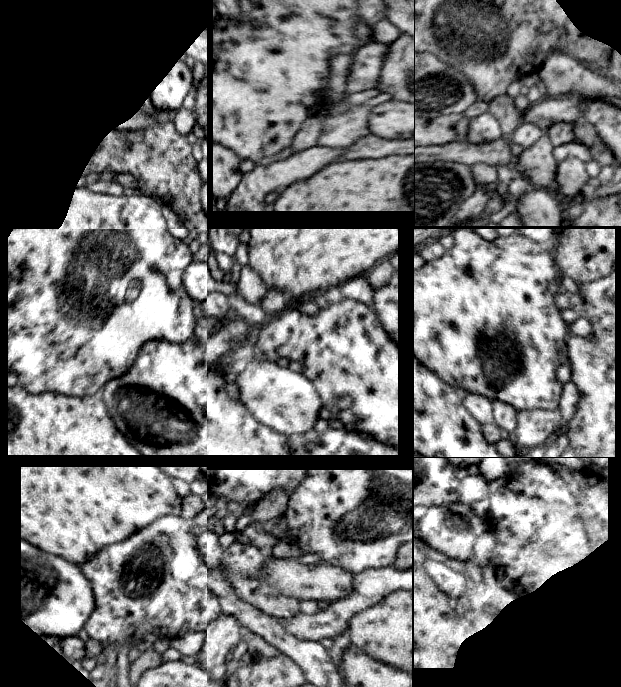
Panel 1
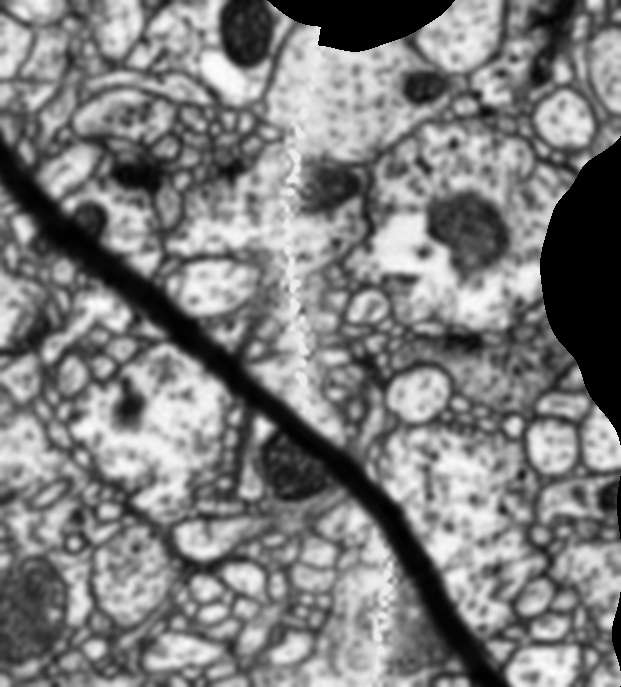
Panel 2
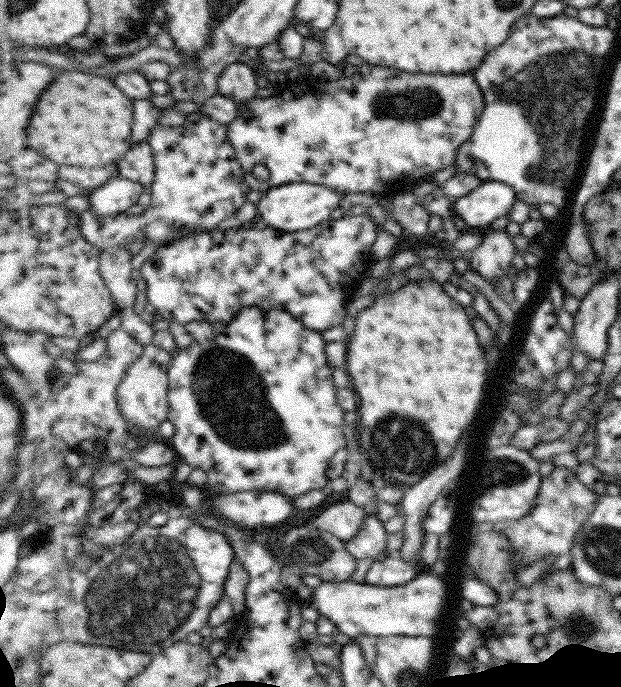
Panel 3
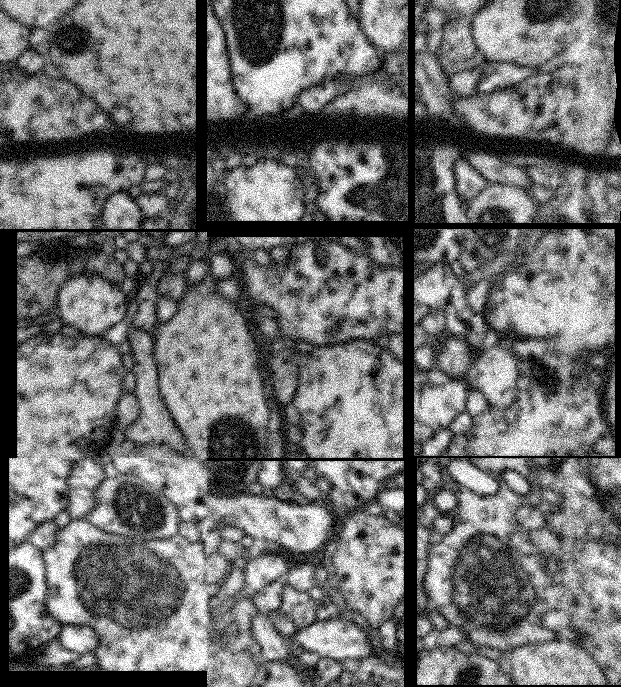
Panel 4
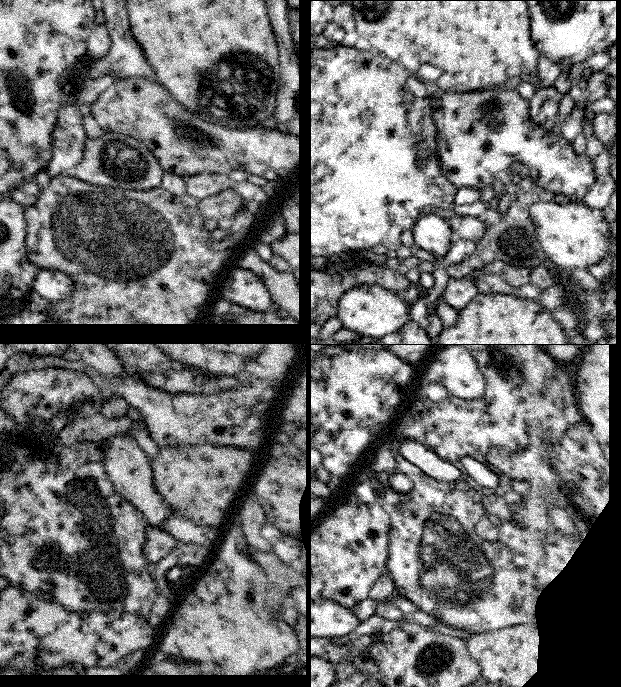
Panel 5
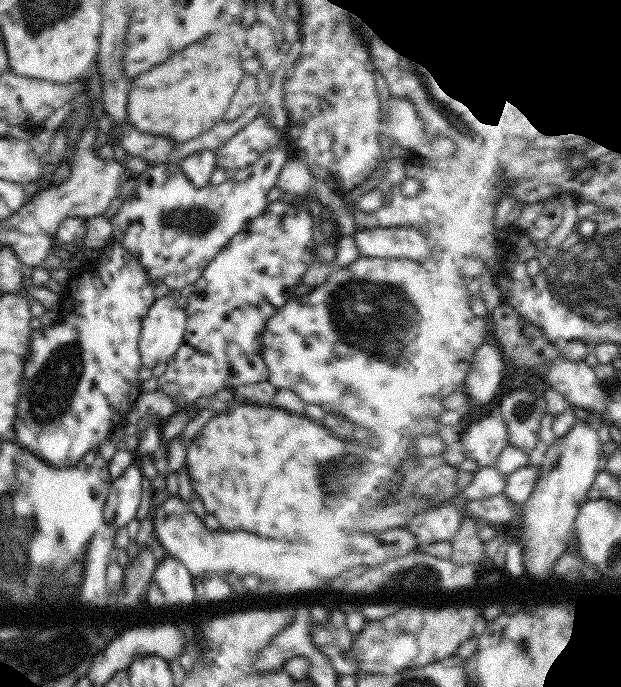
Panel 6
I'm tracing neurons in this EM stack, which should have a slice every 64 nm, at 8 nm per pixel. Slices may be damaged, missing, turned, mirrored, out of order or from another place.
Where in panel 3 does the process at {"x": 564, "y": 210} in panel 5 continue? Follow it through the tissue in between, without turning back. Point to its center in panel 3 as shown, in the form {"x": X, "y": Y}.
{"x": 296, "y": 207}

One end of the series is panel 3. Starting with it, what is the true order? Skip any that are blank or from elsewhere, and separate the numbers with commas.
3, 6, 1, 2, 4, 5

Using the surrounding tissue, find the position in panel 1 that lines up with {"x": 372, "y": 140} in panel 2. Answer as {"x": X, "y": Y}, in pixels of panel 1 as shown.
{"x": 72, "y": 414}

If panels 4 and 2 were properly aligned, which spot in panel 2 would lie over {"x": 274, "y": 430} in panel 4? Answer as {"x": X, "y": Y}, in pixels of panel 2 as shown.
{"x": 246, "y": 434}

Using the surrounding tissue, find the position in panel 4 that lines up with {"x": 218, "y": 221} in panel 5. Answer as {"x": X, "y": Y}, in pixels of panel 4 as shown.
{"x": 209, "y": 586}

